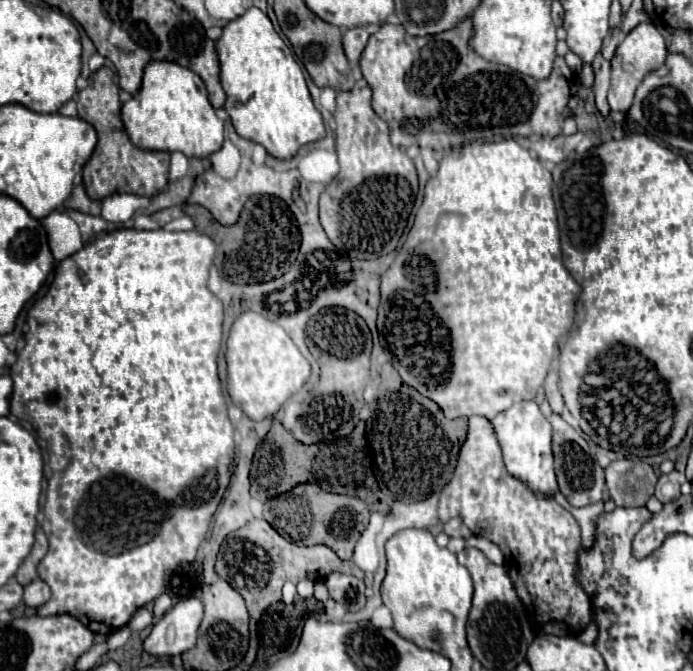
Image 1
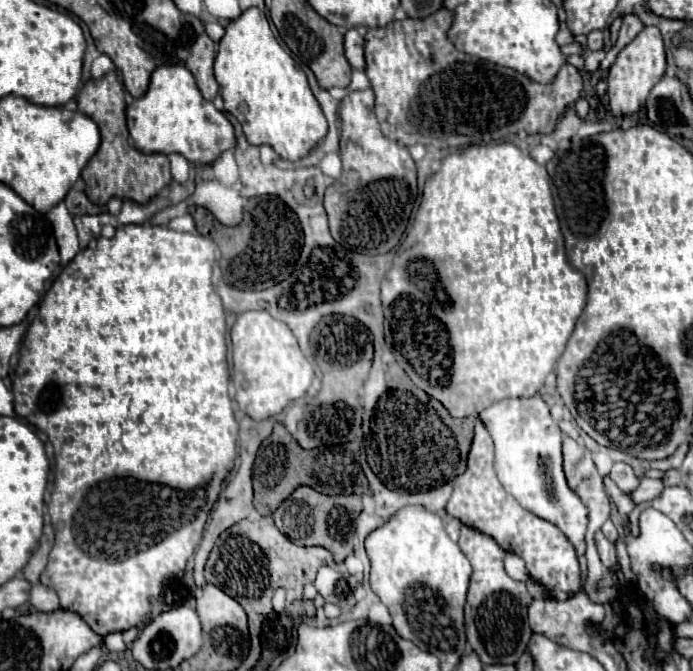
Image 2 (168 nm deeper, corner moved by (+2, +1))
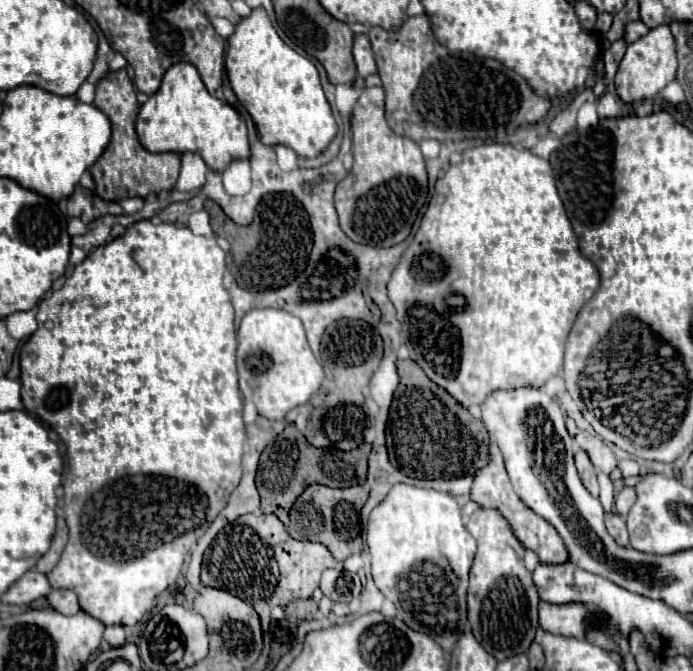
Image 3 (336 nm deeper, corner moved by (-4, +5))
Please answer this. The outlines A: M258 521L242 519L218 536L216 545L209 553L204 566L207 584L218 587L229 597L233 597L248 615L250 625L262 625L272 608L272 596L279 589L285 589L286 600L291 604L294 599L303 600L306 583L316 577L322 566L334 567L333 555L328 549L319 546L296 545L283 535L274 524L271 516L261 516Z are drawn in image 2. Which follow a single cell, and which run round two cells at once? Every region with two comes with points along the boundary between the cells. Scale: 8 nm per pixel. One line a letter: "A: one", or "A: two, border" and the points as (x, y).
A: one

